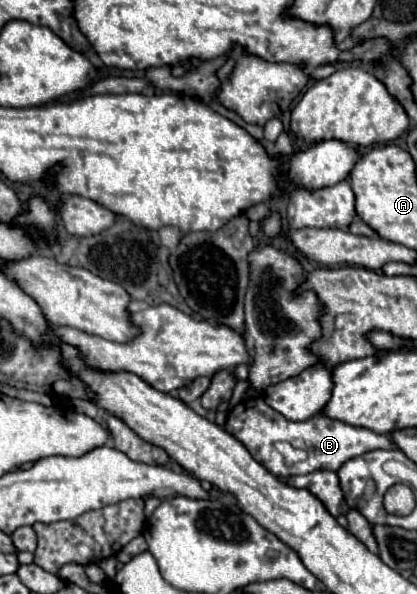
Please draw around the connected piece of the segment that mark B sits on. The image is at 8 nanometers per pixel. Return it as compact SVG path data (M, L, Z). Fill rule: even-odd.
M244 397L228 415L226 421L226 431L232 433L236 439L240 439L248 451L260 461L264 463L274 475L278 477L294 477L294 475L302 475L302 473L310 473L316 469L330 469L330 471L338 471L346 461L364 455L368 451L374 449L396 449L394 441L390 435L378 435L370 429L364 427L352 427L348 423L342 421L332 421L324 415L314 415L306 421L286 421L280 413L276 413L274 409L270 409L262 397ZM278 441L286 441L296 449L304 449L308 453L308 459L296 465L286 465L282 455L278 453L278 449L274 447L274 443Z

